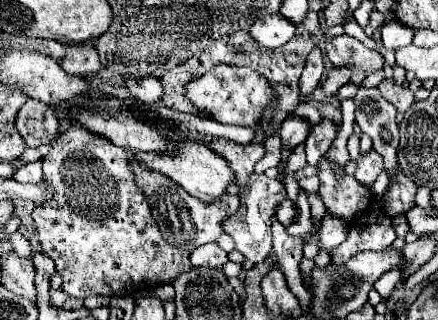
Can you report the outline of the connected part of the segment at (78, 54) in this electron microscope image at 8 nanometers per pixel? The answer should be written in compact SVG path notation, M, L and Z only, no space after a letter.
M74 44L66 48L66 58L60 62L62 70L72 76L90 76L98 72L100 68L100 58L94 46L90 44Z

